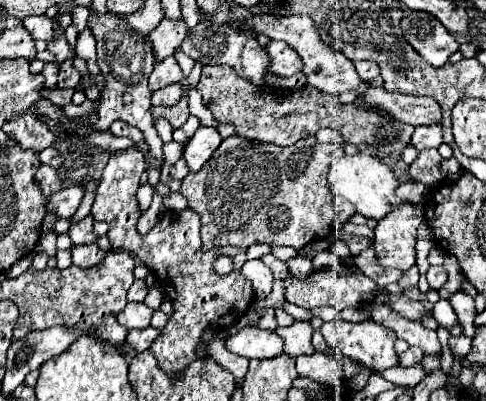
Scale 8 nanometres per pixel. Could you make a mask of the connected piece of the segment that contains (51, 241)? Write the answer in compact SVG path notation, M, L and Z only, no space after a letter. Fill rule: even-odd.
M43 234L41 236L41 242L37 244L37 248L35 248L35 252L39 254L39 252L47 252L49 256L55 256L57 254L57 236L59 234Z

